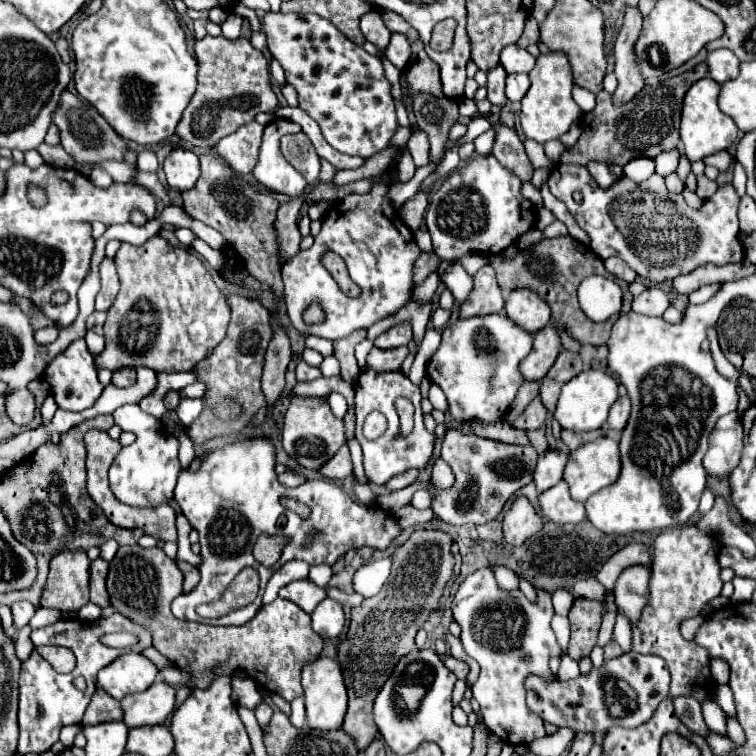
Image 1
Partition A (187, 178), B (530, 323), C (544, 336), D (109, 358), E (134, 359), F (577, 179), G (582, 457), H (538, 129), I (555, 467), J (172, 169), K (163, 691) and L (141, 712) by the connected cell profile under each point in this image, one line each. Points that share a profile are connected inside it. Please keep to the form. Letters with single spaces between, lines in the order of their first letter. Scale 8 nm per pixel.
A J
B
C
D E
F
G
H
I
K L

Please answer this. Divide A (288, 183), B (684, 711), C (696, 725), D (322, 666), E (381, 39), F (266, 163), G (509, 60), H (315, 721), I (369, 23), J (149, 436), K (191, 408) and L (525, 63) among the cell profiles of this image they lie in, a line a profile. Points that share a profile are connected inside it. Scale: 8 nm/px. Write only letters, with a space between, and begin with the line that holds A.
A F
B C
D H
E I
G L
J
K

